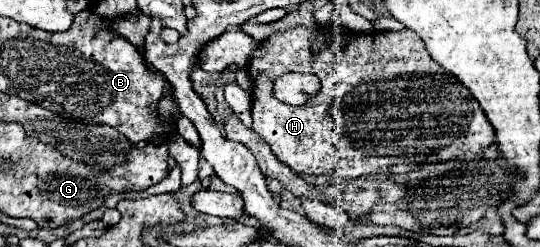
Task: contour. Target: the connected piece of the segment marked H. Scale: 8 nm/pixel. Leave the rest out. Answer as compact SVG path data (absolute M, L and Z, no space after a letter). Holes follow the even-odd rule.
M344 26L334 28L334 32L336 32L336 34L332 34L330 46L324 46L318 54L310 52L308 42L310 42L312 32L310 32L308 28L294 28L294 30L288 30L288 32L282 32L282 34L274 34L274 36L270 36L266 42L260 44L258 52L254 54L254 60L252 60L250 66L248 66L248 72L250 72L250 76L252 76L254 84L256 84L256 92L252 94L252 98L254 98L254 100L252 100L252 118L254 118L252 130L256 130L256 132L270 144L274 156L276 156L282 164L286 164L292 172L296 172L296 174L316 174L316 176L328 174L328 176L342 176L342 178L362 178L362 176L372 176L372 174L380 174L380 172L388 172L388 174L406 174L406 172L417 170L428 165L422 164L420 160L408 162L408 158L412 158L410 154L432 152L434 156L440 158L440 162L450 162L450 160L458 160L458 158L462 158L462 156L466 156L466 154L480 154L480 152L484 152L490 144L494 144L494 128L492 128L490 122L486 120L486 116L484 116L480 104L472 98L472 94L468 92L468 88L466 88L462 82L458 82L452 74L448 74L440 64L436 64L436 62L430 58L428 50L424 48L424 42L422 42L412 30L404 30L404 32L372 32L372 34L360 34L360 36L352 34L346 42L344 42L344 36L340 34L340 32L346 32ZM278 72L310 72L310 74L316 74L316 76L320 78L320 84L322 84L322 86L320 86L320 92L318 92L312 100L308 100L304 106L288 106L288 104L276 100L276 98L274 98L274 92L272 92L272 84L274 84L274 80L278 78ZM396 150L398 150L398 152L400 152L400 150L408 150L408 154L402 154L400 158L394 158L394 160L398 160L398 162L390 160L392 164L390 164L390 166L384 166L384 158L380 158L380 156L382 156L380 152L396 152Z

